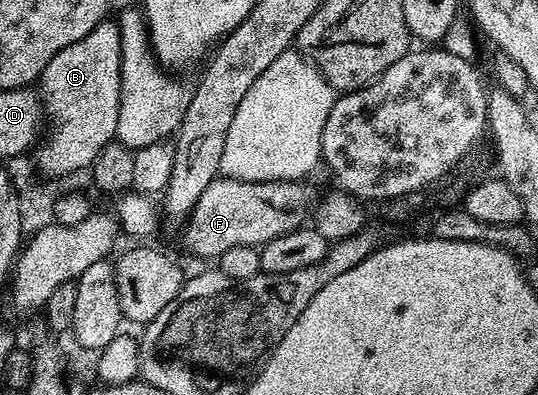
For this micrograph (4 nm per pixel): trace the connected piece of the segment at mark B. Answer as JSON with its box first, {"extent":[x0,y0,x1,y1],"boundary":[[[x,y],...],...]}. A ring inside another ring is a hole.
{"extent":[35,21,122,175],"boundary":[[[105,21],[97,25],[82,41],[66,45],[46,65],[38,80],[38,94],[46,108],[47,118],[52,119],[53,131],[48,140],[35,148],[36,167],[44,175],[72,175],[75,171],[91,168],[98,153],[106,144],[116,139],[118,113],[120,112],[120,86],[122,85],[122,41],[115,22]]]}

